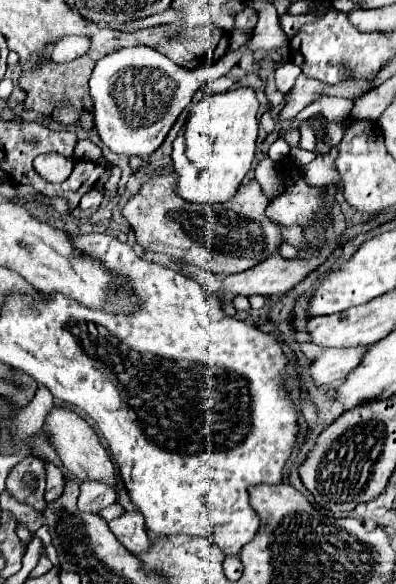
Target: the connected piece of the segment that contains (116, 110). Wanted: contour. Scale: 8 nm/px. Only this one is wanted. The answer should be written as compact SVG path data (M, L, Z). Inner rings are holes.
M147 46L121 48L101 58L89 78L89 94L93 98L93 122L99 138L115 154L151 154L161 146L181 110L191 102L193 92L201 84L225 76L233 66L237 66L239 58L239 50L233 50L219 62L195 70L177 66L165 54Z

